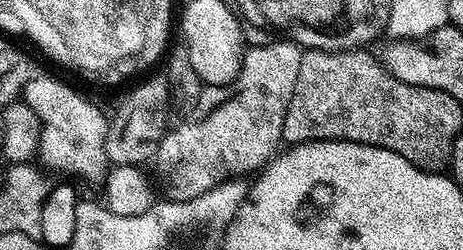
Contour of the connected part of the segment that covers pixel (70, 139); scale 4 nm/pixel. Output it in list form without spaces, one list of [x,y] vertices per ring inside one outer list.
[[[41,74],[33,75],[31,82],[27,82],[23,100],[41,119],[39,160],[42,165],[47,164],[63,172],[75,172],[89,180],[106,175],[105,143],[109,133],[109,120],[101,113],[99,105],[92,104],[71,85],[64,84],[53,76]]]

